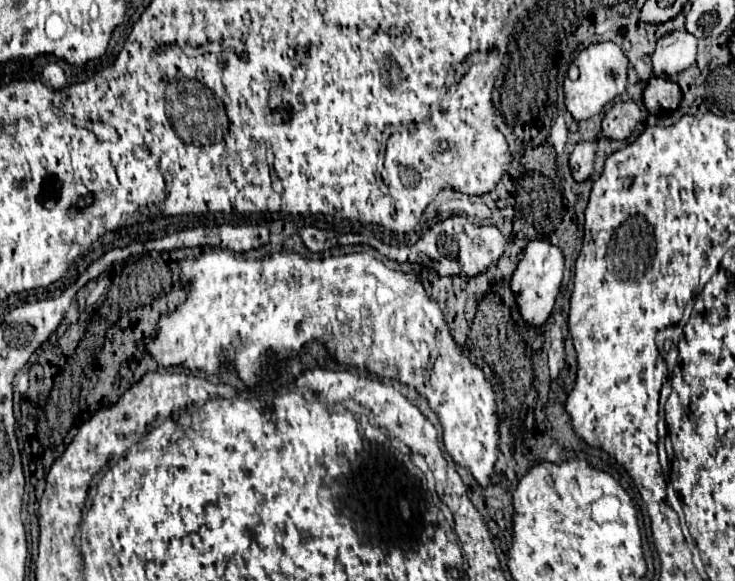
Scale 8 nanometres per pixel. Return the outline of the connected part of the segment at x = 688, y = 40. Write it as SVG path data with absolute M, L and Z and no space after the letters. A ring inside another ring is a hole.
M686 29L668 33L656 45L652 54L654 76L669 78L682 73L696 61L696 37Z

